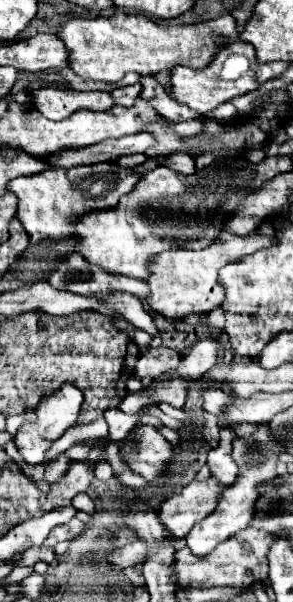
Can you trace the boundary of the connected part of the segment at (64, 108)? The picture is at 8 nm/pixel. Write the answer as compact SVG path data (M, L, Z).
M46 89L34 90L32 92L32 104L40 113L44 113L48 119L66 119L78 109L92 109L92 111L104 111L114 107L114 99L108 91L68 91L68 89Z

